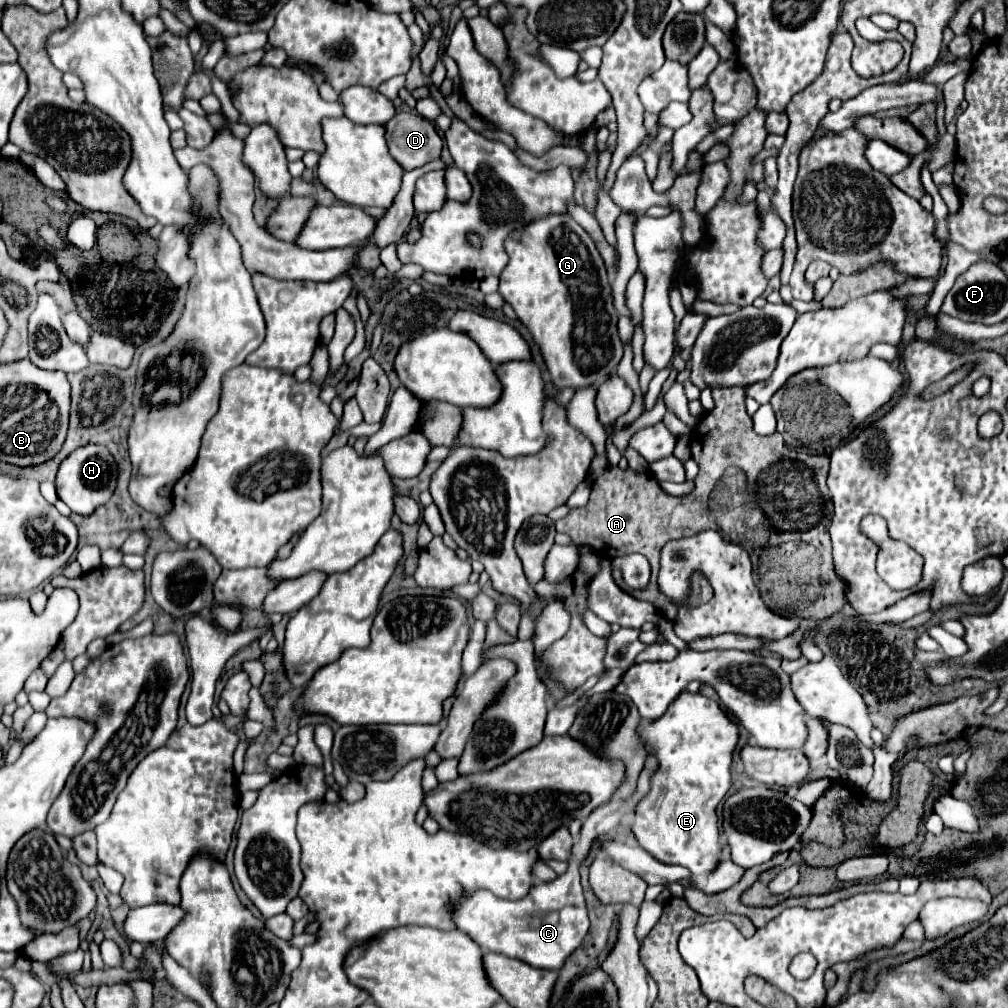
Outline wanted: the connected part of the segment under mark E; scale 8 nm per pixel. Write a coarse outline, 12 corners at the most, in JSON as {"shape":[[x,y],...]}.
{"shape":[[682,691],[640,725],[660,769],[640,847],[692,875],[718,867],[716,807],[738,725]]}

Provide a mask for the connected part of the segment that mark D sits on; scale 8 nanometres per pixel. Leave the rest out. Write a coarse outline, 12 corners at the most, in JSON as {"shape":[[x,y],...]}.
{"shape":[[418,113],[386,123],[390,155],[406,171],[440,159],[442,137]]}

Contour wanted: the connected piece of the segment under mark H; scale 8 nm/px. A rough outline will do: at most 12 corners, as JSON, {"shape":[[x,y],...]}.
{"shape":[[84,445],[62,461],[58,497],[92,515],[112,497],[118,465],[108,447]]}

